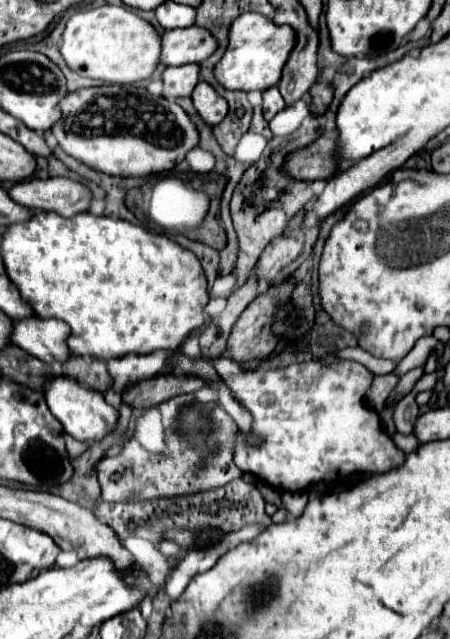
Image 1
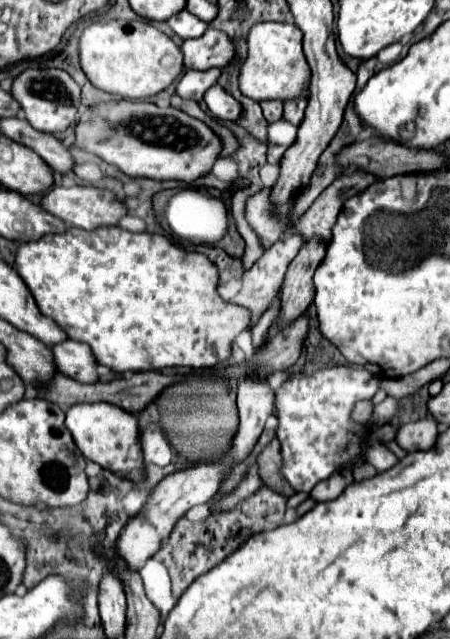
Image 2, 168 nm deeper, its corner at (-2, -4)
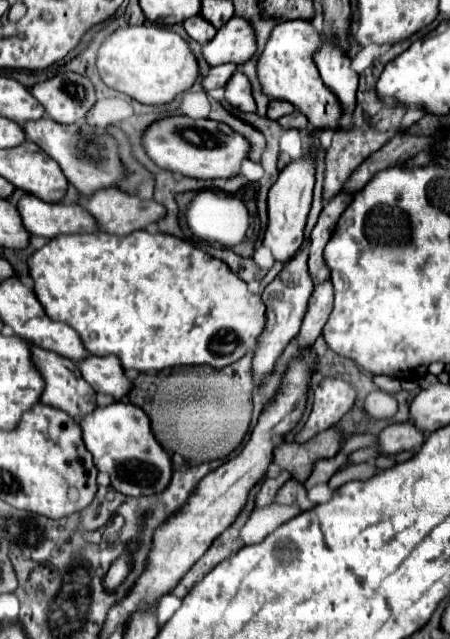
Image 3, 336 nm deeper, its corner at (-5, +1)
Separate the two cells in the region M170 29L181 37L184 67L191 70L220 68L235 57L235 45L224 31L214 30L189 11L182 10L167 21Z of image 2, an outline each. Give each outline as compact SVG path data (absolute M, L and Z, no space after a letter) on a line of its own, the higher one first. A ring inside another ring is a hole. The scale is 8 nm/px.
M182 10L180 13L170 17L167 23L173 33L181 37L182 40L201 37L206 33L209 26L205 21L198 19L198 17L186 10Z
M209 26L201 37L183 40L181 50L184 67L191 70L222 70L235 57L235 45L230 37L224 31Z

